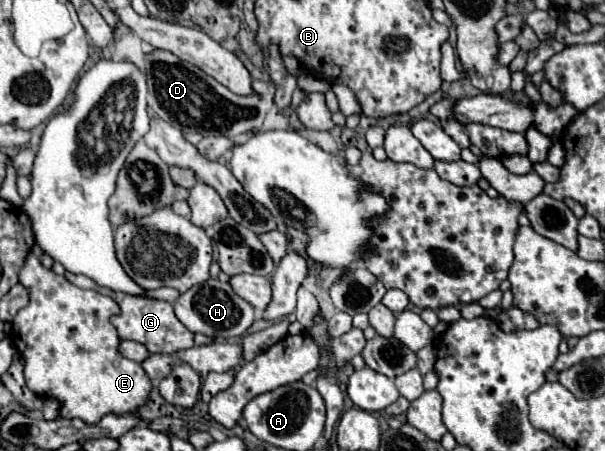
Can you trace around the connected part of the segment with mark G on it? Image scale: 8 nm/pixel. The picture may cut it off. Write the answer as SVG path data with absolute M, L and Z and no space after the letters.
M124 295L120 303L120 315L112 317L110 323L116 327L120 339L132 339L148 347L150 353L176 353L180 349L188 349L194 345L194 335L176 319L174 307L166 301L150 299L146 295Z

